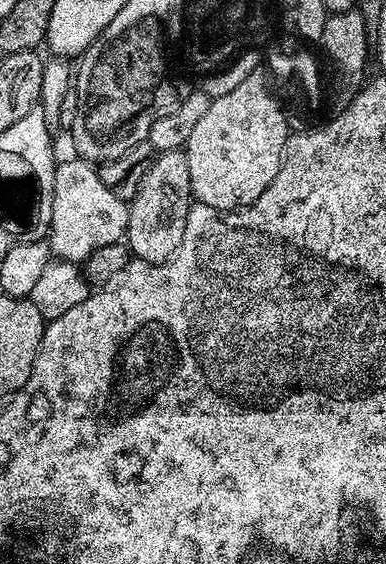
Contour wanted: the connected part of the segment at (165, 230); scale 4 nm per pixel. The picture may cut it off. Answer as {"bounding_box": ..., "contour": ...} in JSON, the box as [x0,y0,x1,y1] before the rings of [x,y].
{"bounding_box":[124,151,192,264],"contour":[[[185,151],[159,152],[150,164],[140,190],[128,202],[128,226],[124,237],[131,253],[149,264],[162,264],[173,256],[184,238],[188,210],[192,203]]]}

